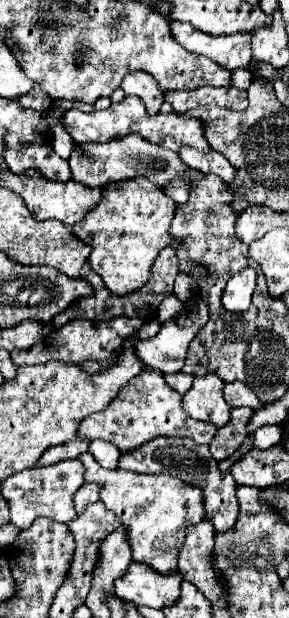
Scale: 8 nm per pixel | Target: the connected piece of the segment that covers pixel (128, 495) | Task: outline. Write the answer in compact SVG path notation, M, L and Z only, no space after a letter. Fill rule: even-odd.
M89 452L79 456L79 460L87 468L87 482L95 482L101 486L101 502L121 520L121 524L129 528L133 560L147 562L161 574L171 574L179 560L185 528L205 518L203 490L171 474L135 474L129 470L105 470L95 462Z

